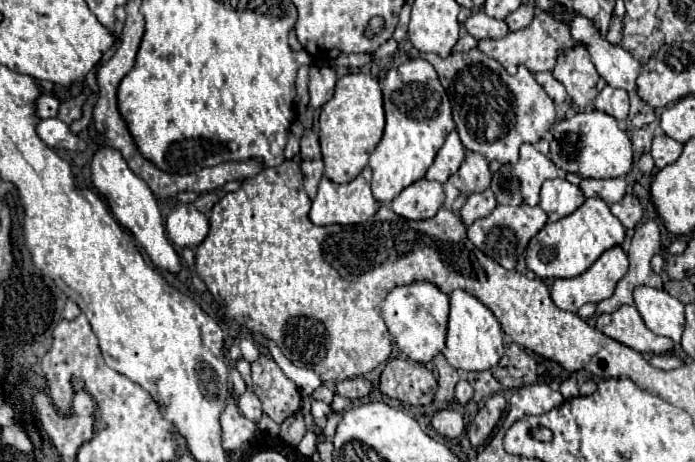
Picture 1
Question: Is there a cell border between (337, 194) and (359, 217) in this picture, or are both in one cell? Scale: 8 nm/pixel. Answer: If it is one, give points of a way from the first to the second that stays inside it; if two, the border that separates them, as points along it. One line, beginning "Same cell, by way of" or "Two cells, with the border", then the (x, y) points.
Same cell, by way of (357, 217)

